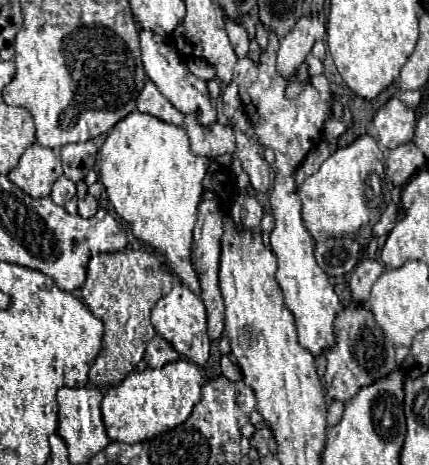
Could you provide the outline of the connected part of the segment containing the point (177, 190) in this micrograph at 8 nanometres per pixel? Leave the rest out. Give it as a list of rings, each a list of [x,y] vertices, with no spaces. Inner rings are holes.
[[[132,111],[108,131],[98,163],[100,181],[116,213],[130,223],[134,237],[166,255],[172,271],[176,271],[182,283],[196,295],[202,291],[190,263],[190,245],[208,163],[210,159],[190,151],[188,133],[182,127],[140,111]]]

